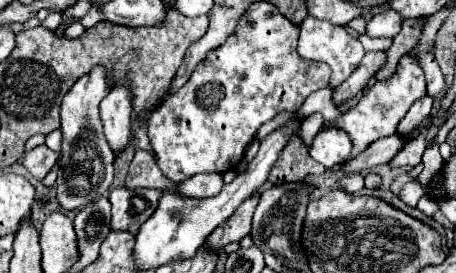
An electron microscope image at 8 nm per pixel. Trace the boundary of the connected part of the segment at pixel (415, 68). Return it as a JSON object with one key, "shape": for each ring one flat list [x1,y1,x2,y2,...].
{"shape":[[402,56,398,62,398,70,392,78,388,78,386,82,376,82,368,92,364,92,360,104,354,110,340,114,340,118,336,120,336,126,346,130,346,134,352,140,352,154,350,154,348,162,354,160,362,152,362,148,366,148,374,140,394,134,398,128,398,122,406,116,410,104,414,104,414,100,418,100,422,96,426,96,424,72,412,56]]}

